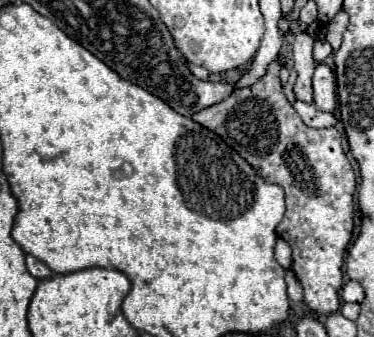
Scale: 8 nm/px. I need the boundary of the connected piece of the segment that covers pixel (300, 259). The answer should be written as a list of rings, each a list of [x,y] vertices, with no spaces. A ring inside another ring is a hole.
[[[279,60],[271,62],[267,68],[267,74],[255,82],[249,88],[235,90],[229,98],[223,102],[209,106],[197,114],[193,114],[193,120],[201,126],[213,130],[219,134],[233,150],[237,150],[255,170],[257,174],[267,180],[281,184],[285,190],[287,200],[287,212],[281,220],[281,226],[277,226],[279,238],[287,240],[293,250],[293,272],[297,280],[303,286],[303,302],[313,310],[321,314],[335,312],[341,304],[339,300],[339,286],[343,282],[343,256],[345,248],[349,244],[351,232],[353,232],[353,194],[355,194],[355,172],[351,168],[351,162],[341,146],[341,136],[335,128],[309,128],[303,124],[295,108],[289,104],[289,100],[283,94],[279,72],[283,64]]]

